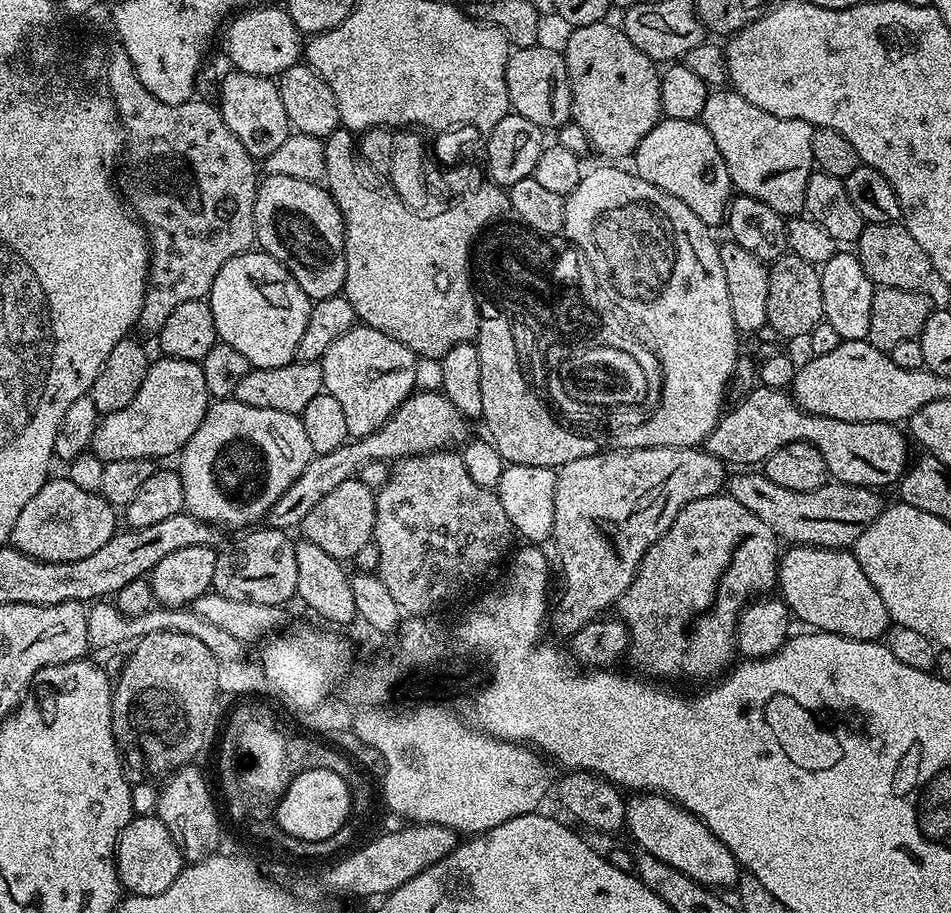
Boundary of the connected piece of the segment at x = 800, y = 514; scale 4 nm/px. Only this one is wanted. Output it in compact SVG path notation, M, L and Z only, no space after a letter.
M740 470L737 476L729 475L726 480L727 495L732 496L754 518L762 518L766 526L781 541L789 540L792 546L805 544L811 548L838 548L848 550L855 545L856 539L867 530L884 511L885 501L880 501L881 493L857 484L829 482L818 490L786 490L774 486L760 470Z

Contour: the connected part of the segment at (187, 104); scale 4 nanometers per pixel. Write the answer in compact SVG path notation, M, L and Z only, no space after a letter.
M123 47L111 49L112 92L120 100L120 112L124 112L124 124L132 128L132 172L128 172L128 196L132 196L135 219L142 225L150 245L150 267L144 304L140 308L139 327L152 334L174 314L182 302L205 299L212 291L212 283L230 258L247 252L256 244L256 223L252 217L258 175L257 161L234 138L234 134L220 117L215 103L189 98L179 104L168 104L154 98L136 77L134 66Z

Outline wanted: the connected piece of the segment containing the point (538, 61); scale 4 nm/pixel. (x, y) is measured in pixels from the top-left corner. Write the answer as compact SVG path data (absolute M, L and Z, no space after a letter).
M537 46L534 48L518 48L509 55L508 69L504 75L508 87L508 103L515 115L534 122L541 130L559 130L564 124L573 119L572 87L568 81L568 67L564 65L563 55L559 51L551 52L548 48Z

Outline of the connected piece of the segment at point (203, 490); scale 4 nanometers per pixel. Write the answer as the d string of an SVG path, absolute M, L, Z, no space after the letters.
M234 398L213 403L202 418L198 430L194 430L192 437L178 453L184 508L189 516L203 520L205 524L221 529L247 529L267 517L274 502L278 502L278 498L282 498L284 491L296 481L298 474L306 470L313 455L310 438L306 438L306 426L297 413L246 406Z

